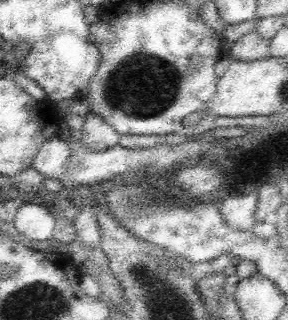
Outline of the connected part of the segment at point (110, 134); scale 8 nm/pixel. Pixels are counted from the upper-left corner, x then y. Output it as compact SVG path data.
M91 112L82 127L83 143L93 151L102 151L119 144L120 135L103 119Z

